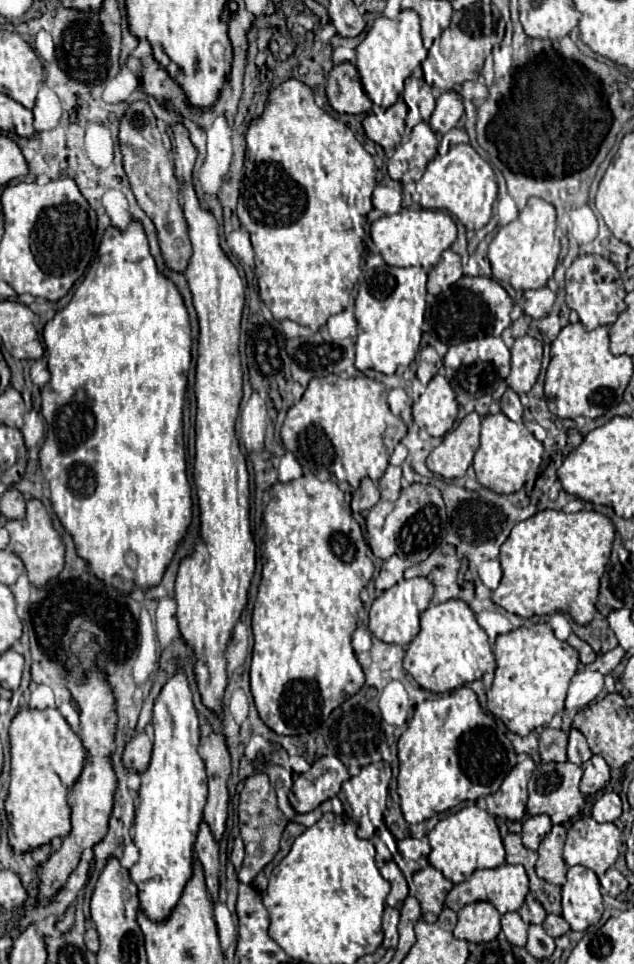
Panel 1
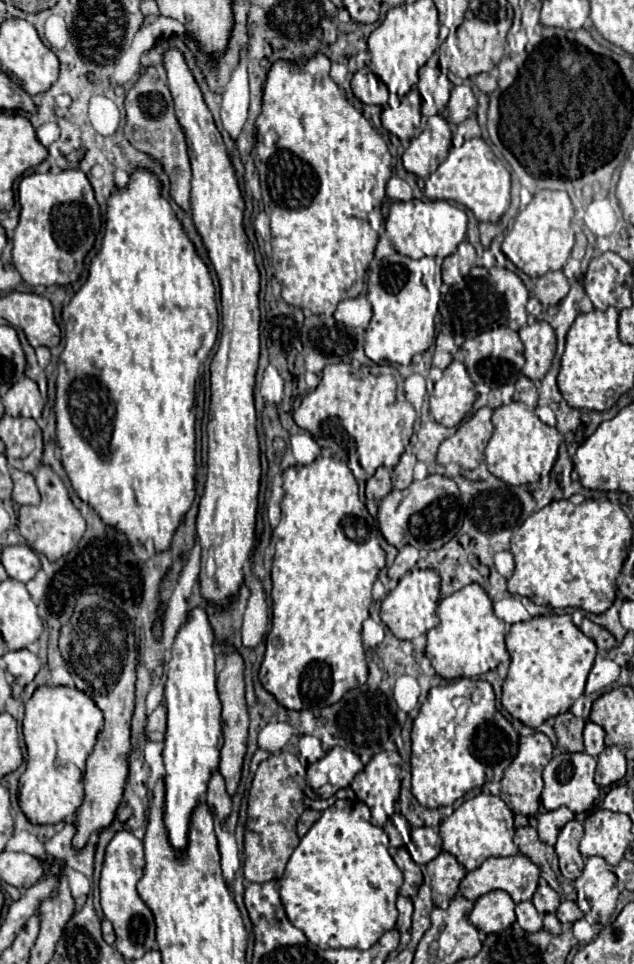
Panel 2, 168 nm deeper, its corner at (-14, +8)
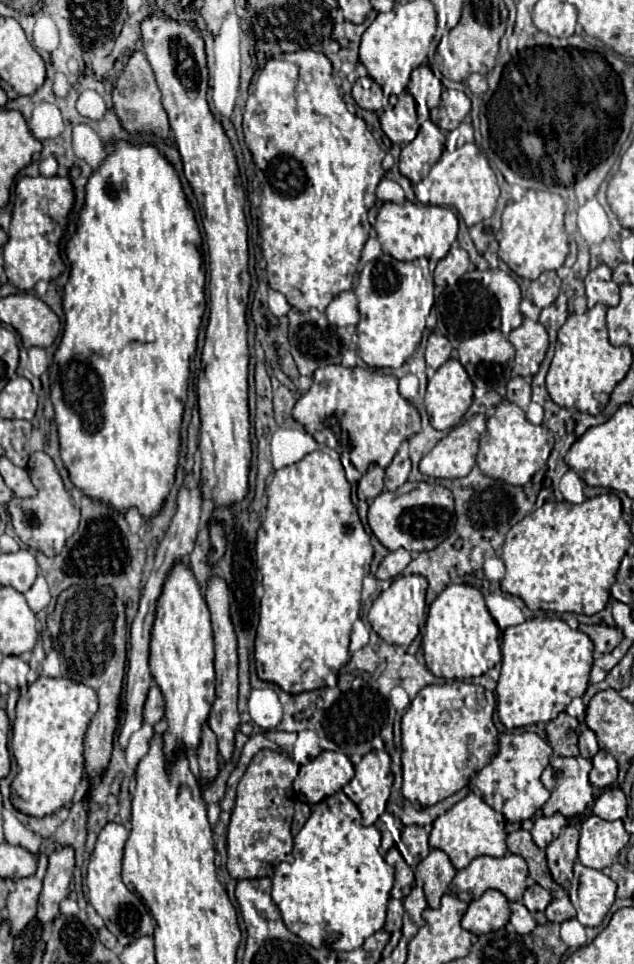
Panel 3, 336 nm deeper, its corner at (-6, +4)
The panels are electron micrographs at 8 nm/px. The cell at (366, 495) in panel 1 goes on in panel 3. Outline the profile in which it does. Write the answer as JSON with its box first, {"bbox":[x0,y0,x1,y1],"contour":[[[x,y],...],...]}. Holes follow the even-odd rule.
{"bbox":[358,466,384,500],"contour":[[[370,466],[368,472],[358,482],[358,498],[360,500],[374,500],[382,492],[384,470],[380,466]]]}

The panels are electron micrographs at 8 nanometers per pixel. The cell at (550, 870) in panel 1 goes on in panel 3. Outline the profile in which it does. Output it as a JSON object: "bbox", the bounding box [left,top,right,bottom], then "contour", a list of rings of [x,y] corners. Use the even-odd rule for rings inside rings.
{"bbox":[546,826,580,890],"contour":[[[564,826],[560,836],[552,840],[546,848],[547,865],[552,872],[552,878],[564,890],[568,890],[572,882],[572,866],[578,858],[576,854],[578,838],[580,838],[580,832],[576,826]]]}

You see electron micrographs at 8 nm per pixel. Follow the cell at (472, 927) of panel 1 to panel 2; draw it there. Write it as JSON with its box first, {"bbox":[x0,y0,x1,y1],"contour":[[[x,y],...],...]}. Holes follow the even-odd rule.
{"bbox":[470,890,514,934],"contour":[[[492,890],[480,896],[470,912],[470,922],[486,934],[502,932],[512,926],[514,920],[514,900],[504,890]]]}

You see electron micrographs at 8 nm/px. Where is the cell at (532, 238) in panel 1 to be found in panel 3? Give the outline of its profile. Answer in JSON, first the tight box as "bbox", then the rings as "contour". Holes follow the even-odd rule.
{"bbox":[498,190,568,280],"contour":[[[528,190],[520,202],[510,202],[502,214],[502,238],[498,256],[512,272],[526,280],[536,280],[546,270],[558,270],[568,254],[568,234],[564,230],[566,202],[562,196]]]}

